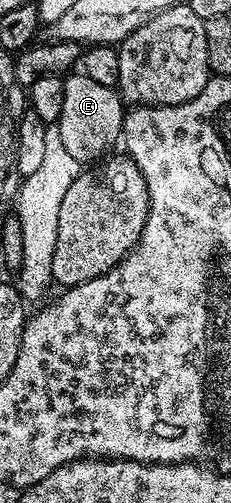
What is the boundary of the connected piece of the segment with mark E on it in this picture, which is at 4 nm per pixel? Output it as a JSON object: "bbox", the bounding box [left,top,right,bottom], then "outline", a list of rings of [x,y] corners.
{"bbox":[58,72,125,164],"outline":[[[71,72],[63,81],[65,104],[58,120],[61,141],[73,155],[73,160],[81,164],[94,164],[108,153],[111,145],[120,141],[123,132],[125,103],[118,89],[97,84],[81,72]]]}

